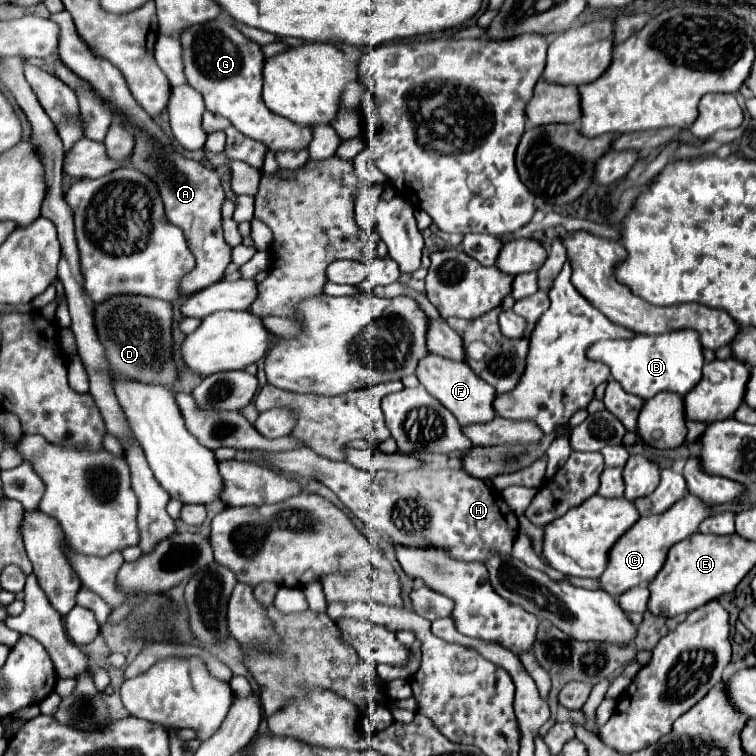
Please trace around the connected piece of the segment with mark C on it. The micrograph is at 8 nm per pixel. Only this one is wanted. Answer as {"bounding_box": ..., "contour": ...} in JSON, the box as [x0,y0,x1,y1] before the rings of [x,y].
{"bounding_box":[600,495,710,597],"contour":[[[686,495],[676,507],[670,507],[664,515],[654,515],[654,517],[640,517],[632,529],[628,529],[618,543],[612,545],[608,553],[608,565],[606,571],[600,575],[600,587],[602,591],[610,593],[612,597],[620,597],[624,591],[636,587],[636,585],[648,585],[656,573],[662,569],[668,549],[692,535],[698,529],[698,523],[704,521],[710,513],[710,507],[706,507],[700,499],[694,495]]]}

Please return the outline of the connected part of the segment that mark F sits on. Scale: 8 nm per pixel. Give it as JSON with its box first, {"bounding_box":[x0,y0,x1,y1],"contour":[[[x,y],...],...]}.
{"bounding_box":[416,353,496,427],"contour":[[[428,353],[418,371],[416,371],[420,383],[430,391],[430,395],[434,395],[456,419],[462,427],[470,425],[470,423],[490,423],[496,417],[494,411],[494,399],[496,399],[496,389],[488,383],[484,383],[484,379],[480,379],[464,361],[452,361],[440,355],[432,355]]]}

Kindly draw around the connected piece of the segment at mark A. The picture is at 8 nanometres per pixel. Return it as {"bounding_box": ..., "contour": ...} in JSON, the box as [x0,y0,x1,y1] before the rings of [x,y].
{"bounding_box":[132,135,230,295],"contour":[[[136,135],[136,147],[132,153],[132,167],[140,169],[142,173],[148,173],[148,177],[156,179],[160,187],[160,195],[164,201],[166,217],[184,229],[186,241],[190,251],[196,257],[196,267],[192,273],[184,277],[182,283],[182,295],[196,293],[224,277],[224,271],[230,263],[230,247],[224,243],[222,237],[222,203],[226,201],[224,189],[220,185],[222,169],[210,171],[202,167],[200,163],[186,159],[180,151],[160,151],[160,147],[148,147],[140,135]]]}

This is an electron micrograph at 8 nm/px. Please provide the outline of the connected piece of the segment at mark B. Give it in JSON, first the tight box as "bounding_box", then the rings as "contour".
{"bounding_box":[588,331,704,399],"contour":[[[672,331],[664,335],[638,335],[634,339],[598,341],[588,349],[588,357],[606,363],[612,377],[624,387],[624,391],[632,395],[652,399],[662,391],[670,391],[684,397],[702,379],[702,349],[704,347],[696,331]]]}

